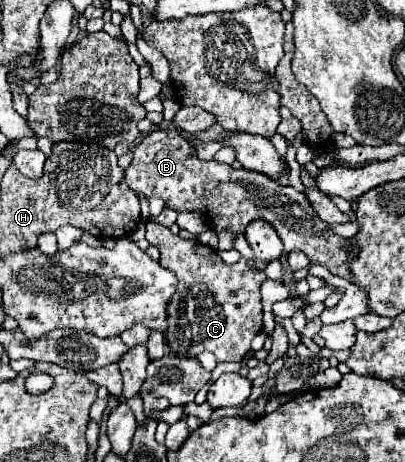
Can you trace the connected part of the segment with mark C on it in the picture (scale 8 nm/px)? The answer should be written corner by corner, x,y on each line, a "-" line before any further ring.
146,222
146,240
160,250
160,266
168,268
178,278
178,290
168,304
168,344
174,352
188,352
190,356
208,350
218,362
242,362
250,350
250,342
262,332
262,302
260,286
266,280
262,270
240,258
228,266
216,250
196,242
174,236
170,228

